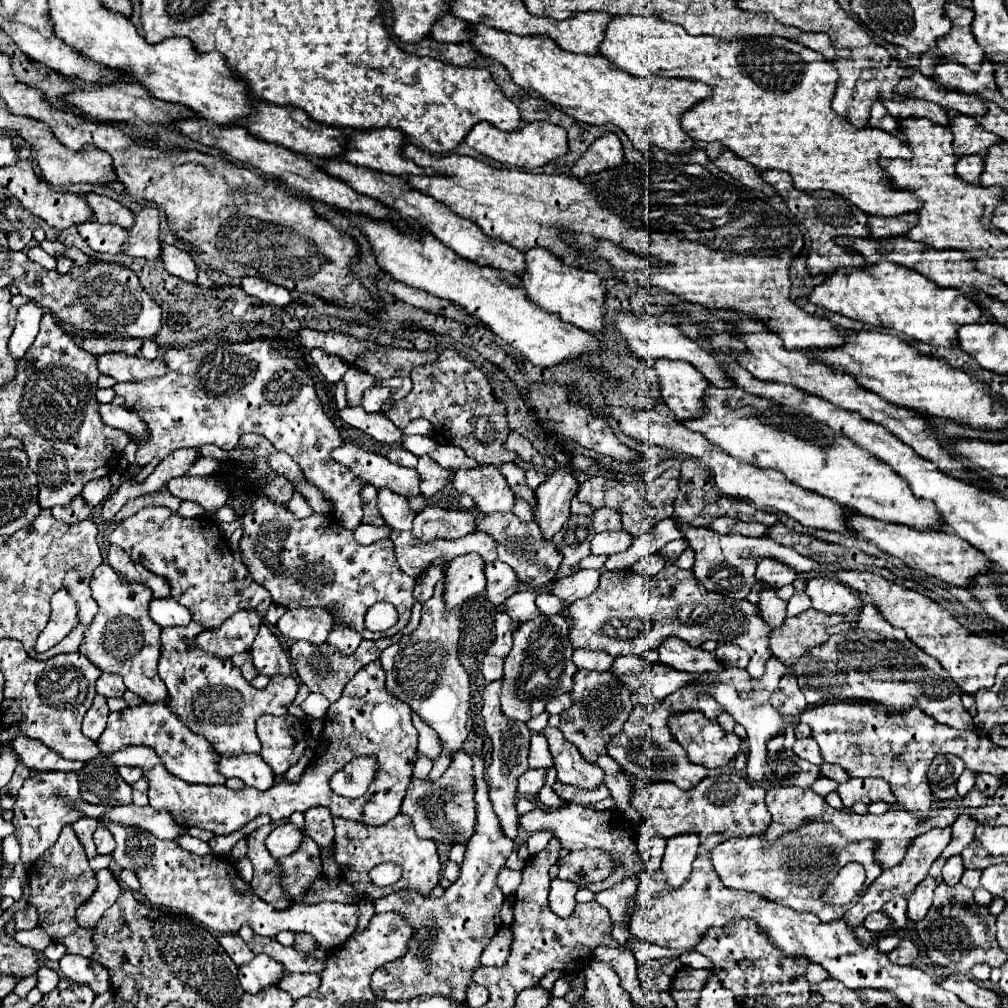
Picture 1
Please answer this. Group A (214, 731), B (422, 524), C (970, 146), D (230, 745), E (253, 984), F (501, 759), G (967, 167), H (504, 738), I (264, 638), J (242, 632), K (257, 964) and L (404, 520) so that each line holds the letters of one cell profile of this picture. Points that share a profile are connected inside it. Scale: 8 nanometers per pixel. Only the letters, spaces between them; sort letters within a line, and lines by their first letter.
A D
B
C
E K
F H
G
I
J
L

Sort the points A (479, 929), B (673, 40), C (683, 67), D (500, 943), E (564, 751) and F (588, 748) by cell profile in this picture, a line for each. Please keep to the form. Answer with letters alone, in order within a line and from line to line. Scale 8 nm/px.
A
B C
D
E
F

